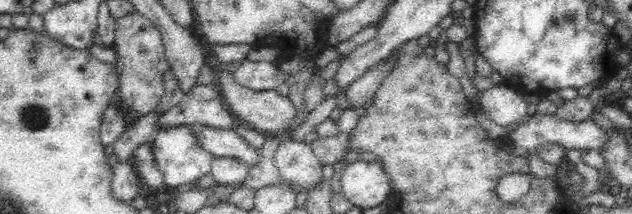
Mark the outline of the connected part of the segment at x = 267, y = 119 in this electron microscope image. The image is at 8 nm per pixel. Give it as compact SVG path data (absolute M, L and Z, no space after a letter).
M218 68L217 75L221 85L221 95L225 99L225 106L235 116L237 122L262 133L267 130L269 132L287 130L291 127L296 112L295 105L291 103L289 97L277 93L277 89L257 91L241 86L233 80L232 74Z

